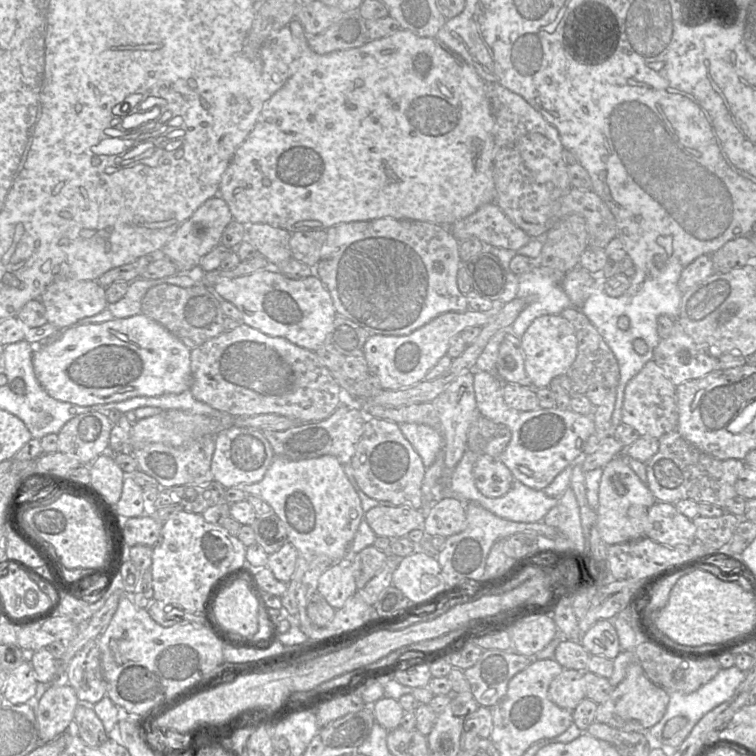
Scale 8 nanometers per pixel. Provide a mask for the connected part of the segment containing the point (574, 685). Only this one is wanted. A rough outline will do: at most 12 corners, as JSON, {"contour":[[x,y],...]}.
{"contour":[[564,669],[549,699],[574,710],[586,698],[584,672]]}

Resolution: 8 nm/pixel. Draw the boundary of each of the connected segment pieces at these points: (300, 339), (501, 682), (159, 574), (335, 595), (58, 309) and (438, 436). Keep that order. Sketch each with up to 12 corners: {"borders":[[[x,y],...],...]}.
{"borders":[[[267,267],[212,289],[242,323],[313,352],[337,313],[314,274]],[[483,650],[463,673],[478,704],[490,708],[530,664],[513,650]],[[177,510],[152,547],[154,601],[199,614],[246,566],[238,537]],[[351,555],[320,576],[317,592],[335,610],[356,591]],[[56,278],[39,298],[65,330],[108,306],[98,281]],[[399,423],[403,435],[429,468],[443,447],[429,425]]]}

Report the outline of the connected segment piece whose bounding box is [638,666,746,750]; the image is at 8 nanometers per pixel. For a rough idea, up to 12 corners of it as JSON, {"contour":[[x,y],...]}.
{"contour":[[721,668],[697,691],[667,691],[663,718],[642,733],[653,748],[679,748],[698,721],[746,679]]}

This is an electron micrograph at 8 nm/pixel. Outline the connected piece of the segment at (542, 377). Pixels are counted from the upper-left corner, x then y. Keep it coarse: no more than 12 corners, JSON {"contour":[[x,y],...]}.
{"contour":[[562,315],[536,318],[521,337],[536,389],[565,374],[578,354]]}

